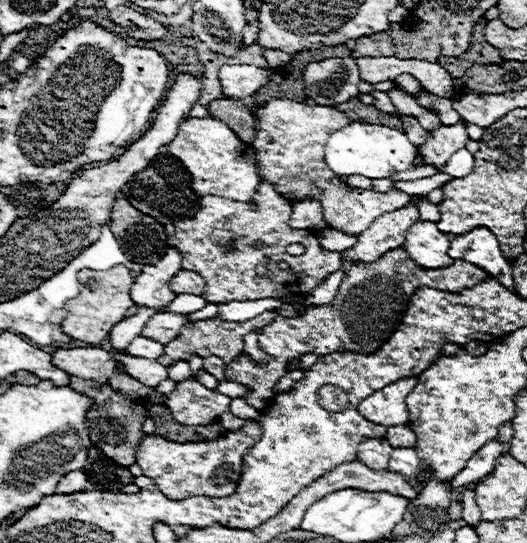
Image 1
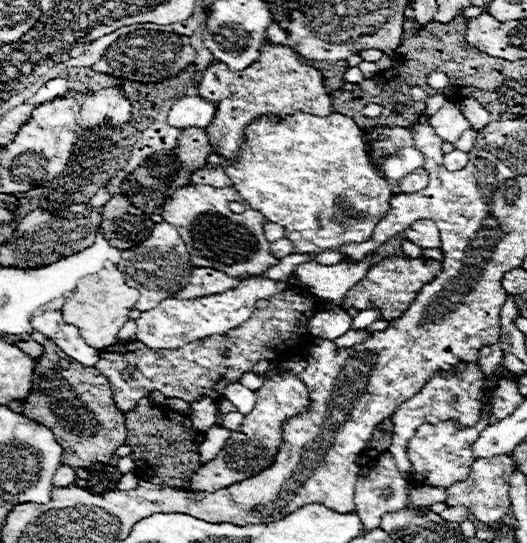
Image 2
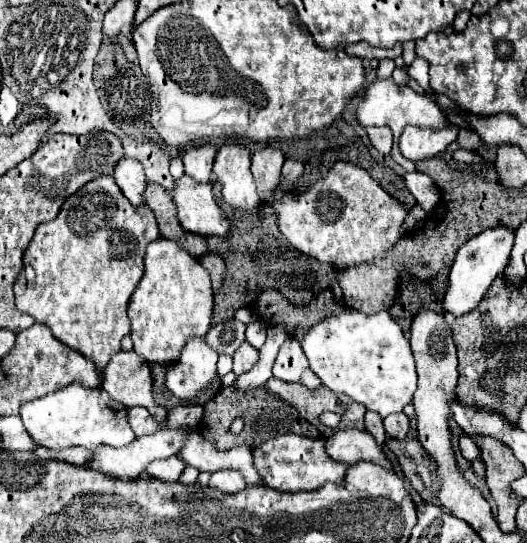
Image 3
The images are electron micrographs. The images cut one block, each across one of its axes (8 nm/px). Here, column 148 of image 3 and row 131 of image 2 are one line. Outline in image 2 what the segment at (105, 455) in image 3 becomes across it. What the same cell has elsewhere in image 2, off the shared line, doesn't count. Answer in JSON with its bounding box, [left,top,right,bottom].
[432,104,470,144]

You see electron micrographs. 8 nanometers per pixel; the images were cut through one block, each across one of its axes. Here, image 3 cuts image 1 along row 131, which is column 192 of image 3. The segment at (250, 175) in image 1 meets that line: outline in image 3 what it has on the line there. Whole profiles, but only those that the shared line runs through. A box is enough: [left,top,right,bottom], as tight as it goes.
[172,174,230,238]

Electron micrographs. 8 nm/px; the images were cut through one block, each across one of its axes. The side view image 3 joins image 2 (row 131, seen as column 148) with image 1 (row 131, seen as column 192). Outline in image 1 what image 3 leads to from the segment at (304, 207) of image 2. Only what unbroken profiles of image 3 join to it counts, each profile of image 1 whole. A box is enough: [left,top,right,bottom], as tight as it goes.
[252,100,410,234]

